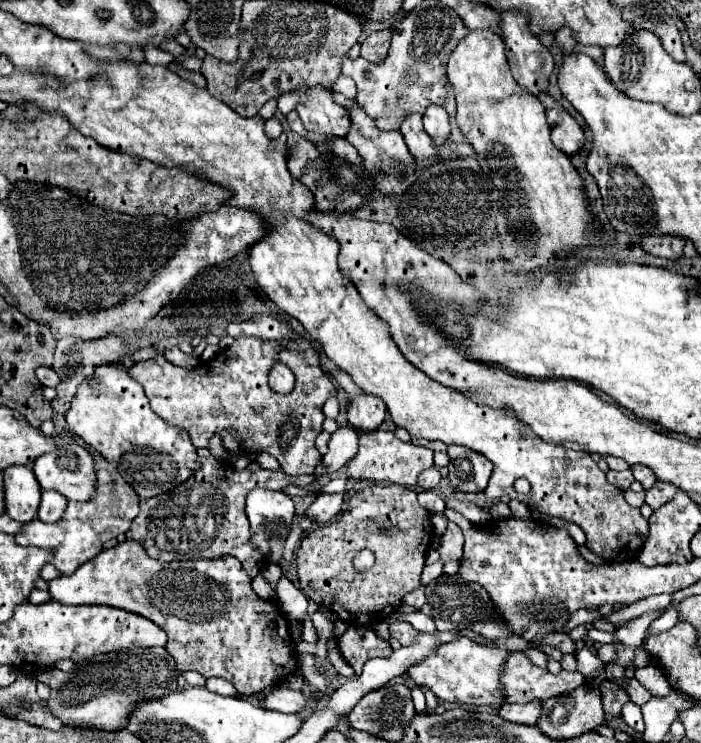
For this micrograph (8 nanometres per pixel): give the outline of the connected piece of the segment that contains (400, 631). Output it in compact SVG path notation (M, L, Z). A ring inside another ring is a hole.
M390 623L390 635L394 637L394 639L398 639L400 641L400 645L404 645L404 647L408 647L408 645L412 645L414 643L414 639L418 637L418 631L410 625L410 623Z

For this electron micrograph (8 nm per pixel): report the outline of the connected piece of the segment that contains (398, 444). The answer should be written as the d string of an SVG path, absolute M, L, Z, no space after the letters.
M378 429L374 433L360 435L360 451L346 465L348 479L368 479L368 481L386 481L402 487L414 487L420 471L434 467L434 451L426 447L418 447L412 443L404 443L396 439L392 431Z

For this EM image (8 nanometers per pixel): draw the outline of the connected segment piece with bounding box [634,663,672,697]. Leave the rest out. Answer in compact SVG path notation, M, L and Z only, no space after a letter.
M652 663L646 665L646 667L636 669L636 675L634 677L642 683L642 687L650 689L650 693L654 697L664 697L664 695L668 695L672 691L666 675L656 665L652 665Z

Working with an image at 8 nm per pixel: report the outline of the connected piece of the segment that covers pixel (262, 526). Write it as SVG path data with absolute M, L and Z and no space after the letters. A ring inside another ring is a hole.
M254 489L246 499L252 541L270 563L282 561L284 541L294 519L294 501L282 491Z

